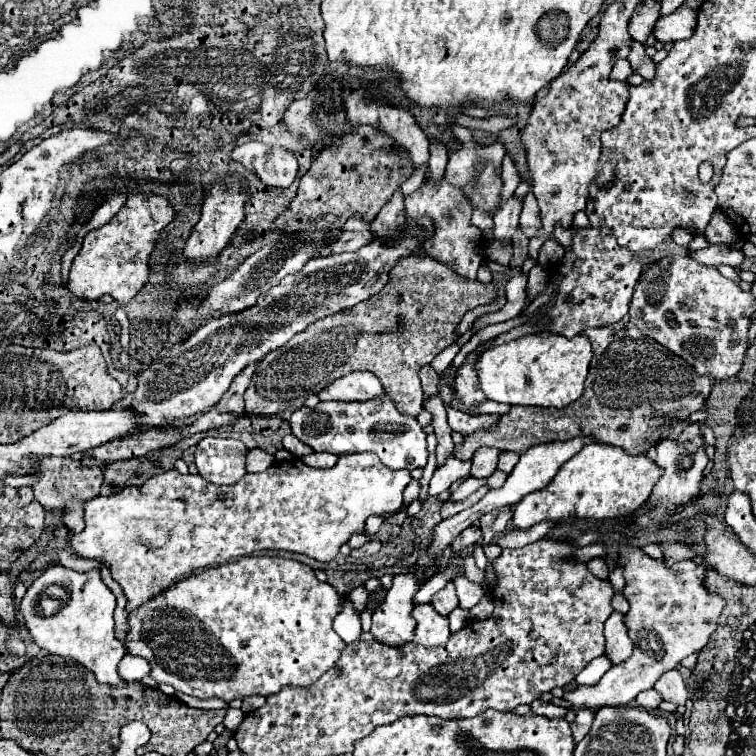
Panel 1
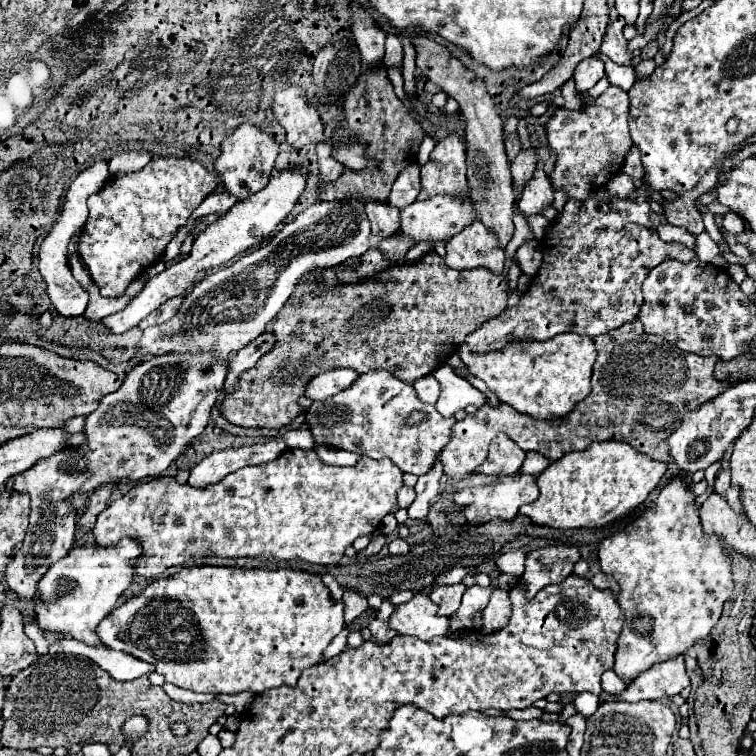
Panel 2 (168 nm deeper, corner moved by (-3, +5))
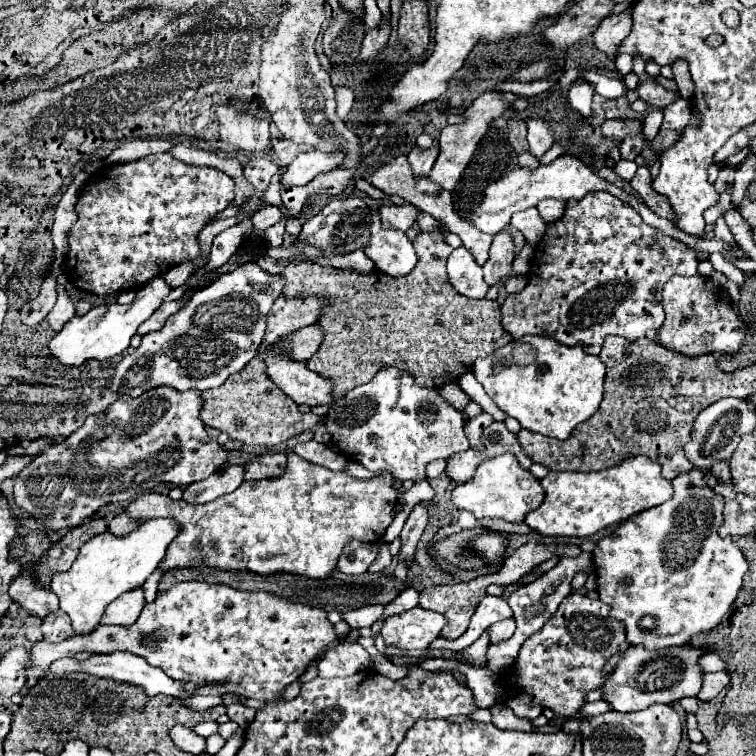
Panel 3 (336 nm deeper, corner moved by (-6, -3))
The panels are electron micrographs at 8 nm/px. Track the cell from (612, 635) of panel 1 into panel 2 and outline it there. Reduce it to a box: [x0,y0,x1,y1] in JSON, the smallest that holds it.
[603,668,627,694]

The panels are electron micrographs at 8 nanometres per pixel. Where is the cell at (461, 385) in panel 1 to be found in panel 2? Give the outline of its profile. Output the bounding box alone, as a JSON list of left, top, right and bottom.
[467,194,695,352]

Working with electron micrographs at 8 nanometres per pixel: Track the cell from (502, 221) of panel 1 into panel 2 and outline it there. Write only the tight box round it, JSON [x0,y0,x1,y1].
[511,150,537,196]

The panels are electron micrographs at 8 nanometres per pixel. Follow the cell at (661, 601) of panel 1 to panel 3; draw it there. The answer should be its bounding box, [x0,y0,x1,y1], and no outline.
[592,470,748,650]

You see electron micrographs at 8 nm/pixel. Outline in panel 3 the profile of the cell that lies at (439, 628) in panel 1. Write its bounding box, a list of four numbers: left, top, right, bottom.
[380,606,446,650]

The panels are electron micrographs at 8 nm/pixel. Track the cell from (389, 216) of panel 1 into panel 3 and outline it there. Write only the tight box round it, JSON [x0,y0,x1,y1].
[408,144,440,174]

